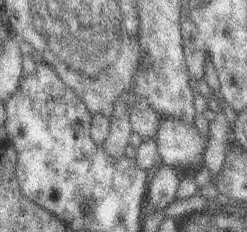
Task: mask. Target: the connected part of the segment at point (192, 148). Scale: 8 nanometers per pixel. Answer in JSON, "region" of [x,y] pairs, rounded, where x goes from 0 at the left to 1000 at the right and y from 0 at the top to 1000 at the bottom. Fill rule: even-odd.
{"region":[[[700,509],[648,517],[623,599],[652,711],[713,720],[737,750],[814,720],[838,586],[802,573],[781,539],[749,539]]]}

